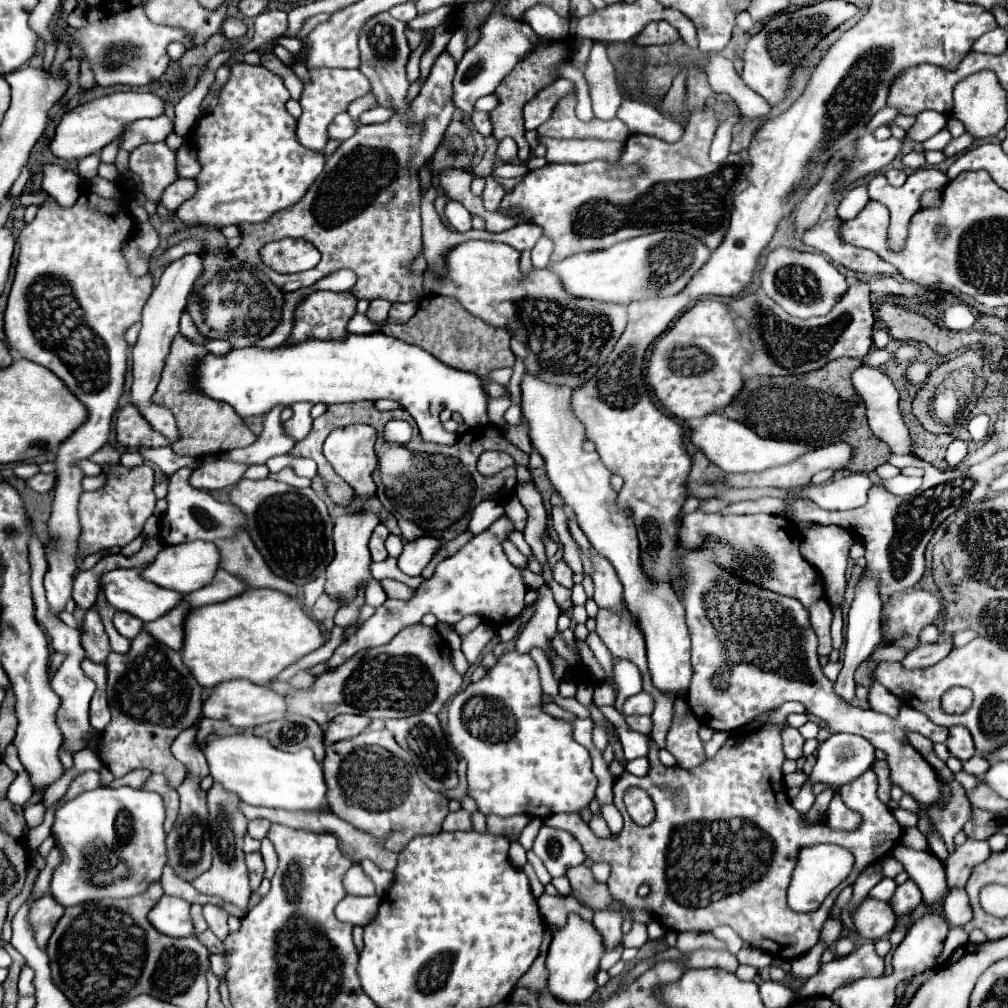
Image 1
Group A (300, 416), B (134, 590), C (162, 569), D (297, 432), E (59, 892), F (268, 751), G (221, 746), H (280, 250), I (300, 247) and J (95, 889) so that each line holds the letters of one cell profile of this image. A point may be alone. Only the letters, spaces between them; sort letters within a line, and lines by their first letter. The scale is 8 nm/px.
A D
B
C
E J
F G
H I

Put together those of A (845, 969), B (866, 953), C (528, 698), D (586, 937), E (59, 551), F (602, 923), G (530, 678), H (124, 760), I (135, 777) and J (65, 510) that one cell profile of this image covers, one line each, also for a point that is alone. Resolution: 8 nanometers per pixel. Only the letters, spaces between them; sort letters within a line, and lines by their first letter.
A B
C G
D
E J
F
H
I

